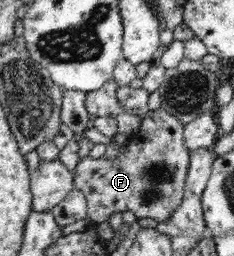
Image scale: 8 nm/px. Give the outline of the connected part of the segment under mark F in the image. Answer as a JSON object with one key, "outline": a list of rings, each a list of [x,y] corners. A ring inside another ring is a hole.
{"outline":[[[161,107],[148,111],[141,117],[141,124],[135,132],[129,134],[125,146],[119,148],[115,160],[100,158],[94,160],[90,156],[83,158],[73,172],[74,188],[80,190],[86,198],[88,216],[96,223],[106,221],[115,212],[131,210],[137,219],[153,218],[157,222],[165,222],[173,211],[181,204],[188,168],[190,166],[190,152],[186,147],[183,131],[184,126],[174,116]]]}

